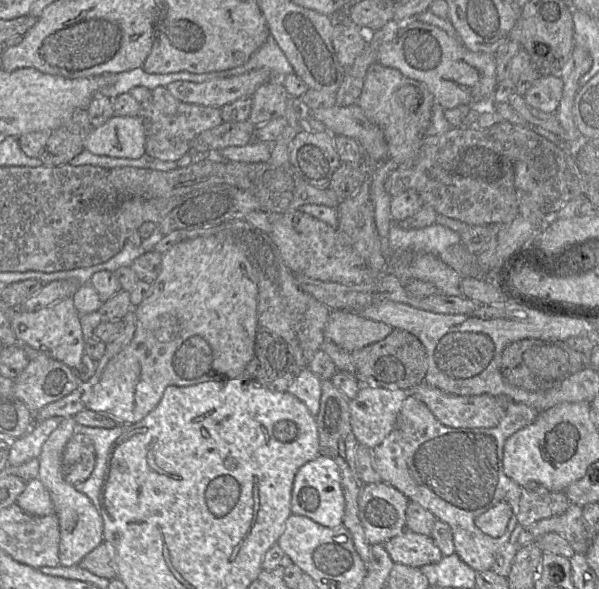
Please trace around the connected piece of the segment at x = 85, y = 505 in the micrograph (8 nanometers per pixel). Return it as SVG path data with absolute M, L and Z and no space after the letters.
M74 417L64 418L43 444L39 459L38 478L47 489L54 504L60 527L59 560L62 566L78 565L84 557L103 541L103 520L91 500L68 483L62 472L62 455L65 446L77 432Z

